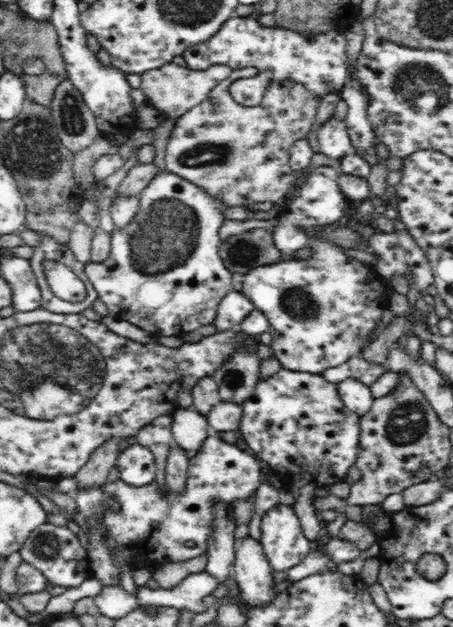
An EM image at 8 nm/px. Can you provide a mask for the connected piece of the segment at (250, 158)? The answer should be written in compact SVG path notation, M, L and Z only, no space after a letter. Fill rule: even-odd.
M253 67L233 70L227 79L219 82L219 85L209 92L208 98L199 106L176 119L165 151L164 171L177 171L177 175L185 175L185 179L201 183L201 187L209 187L209 191L221 191L221 195L225 195L225 203L233 203L233 207L247 208L263 202L274 205L285 197L295 181L289 163L289 150L313 129L315 114L323 98L323 95L311 92L305 84L289 78L282 84L271 82L259 105L250 107L235 102L229 94L231 83L243 77L256 76L258 72L259 70Z

